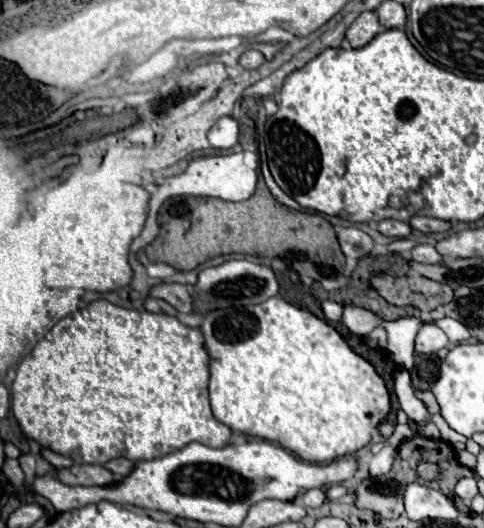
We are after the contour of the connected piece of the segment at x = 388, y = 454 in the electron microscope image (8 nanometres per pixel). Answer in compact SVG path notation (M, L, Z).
M386 446L380 454L372 456L370 462L368 462L370 478L378 478L378 476L388 474L390 468L392 468L392 462L394 462L394 454L396 454L396 448L394 446Z

